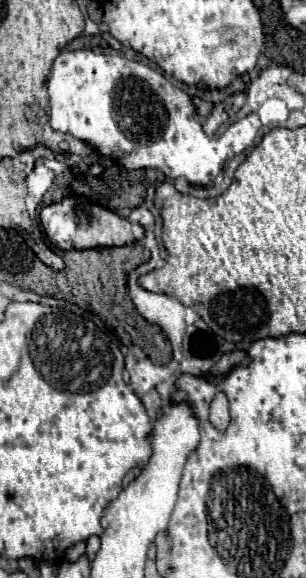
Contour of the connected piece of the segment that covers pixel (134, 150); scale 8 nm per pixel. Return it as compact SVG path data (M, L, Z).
M63 50L51 66L47 88L51 98L49 120L55 132L71 134L77 140L87 142L103 156L111 156L113 160L123 164L127 170L155 168L171 180L185 176L197 186L209 184L227 160L247 150L247 146L253 144L257 130L261 128L259 116L253 114L231 124L221 138L209 138L201 128L197 108L187 92L173 86L161 72L149 68L147 64L117 54L109 56L97 54L93 50Z

